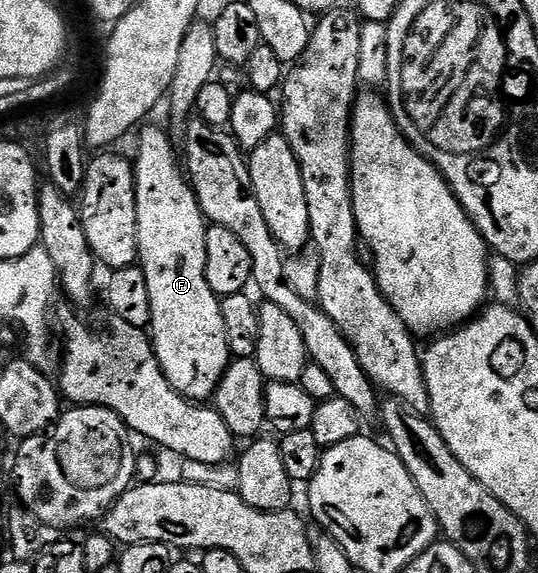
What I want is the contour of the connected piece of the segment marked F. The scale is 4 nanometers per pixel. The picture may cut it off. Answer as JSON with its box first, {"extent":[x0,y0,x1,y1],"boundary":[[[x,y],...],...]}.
{"extent":[134,125,230,403],"boundary":[[[147,125],[139,130],[134,168],[138,203],[138,264],[146,275],[146,284],[150,286],[150,340],[156,350],[160,370],[177,393],[190,401],[204,403],[215,394],[230,360],[220,298],[210,283],[206,283],[206,235],[209,226],[189,178],[182,172],[181,162],[180,165],[176,162],[171,141],[158,126]]]}

